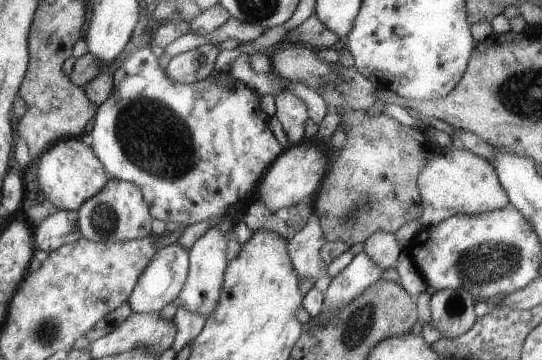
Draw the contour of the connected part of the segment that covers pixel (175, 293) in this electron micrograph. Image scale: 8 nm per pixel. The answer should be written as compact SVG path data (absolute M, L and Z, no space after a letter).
M174 243L161 247L156 257L149 263L147 270L140 275L136 289L132 291L127 301L132 311L138 314L159 314L165 305L173 301L177 303L180 291L184 289L185 282L188 281L190 269L191 255L184 245Z

